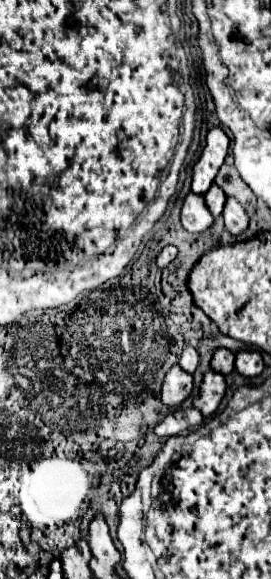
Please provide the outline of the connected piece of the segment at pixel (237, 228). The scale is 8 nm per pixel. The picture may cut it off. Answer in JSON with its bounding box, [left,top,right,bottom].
[222,199,250,237]

